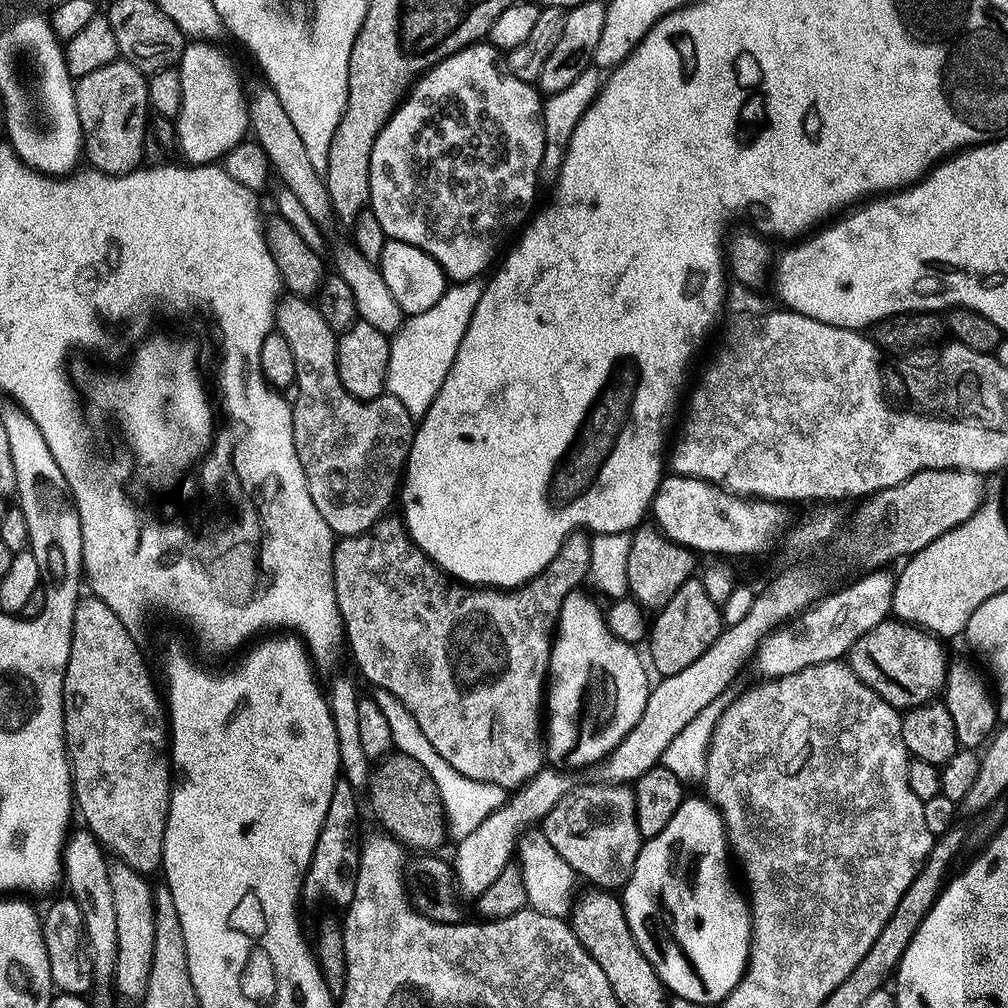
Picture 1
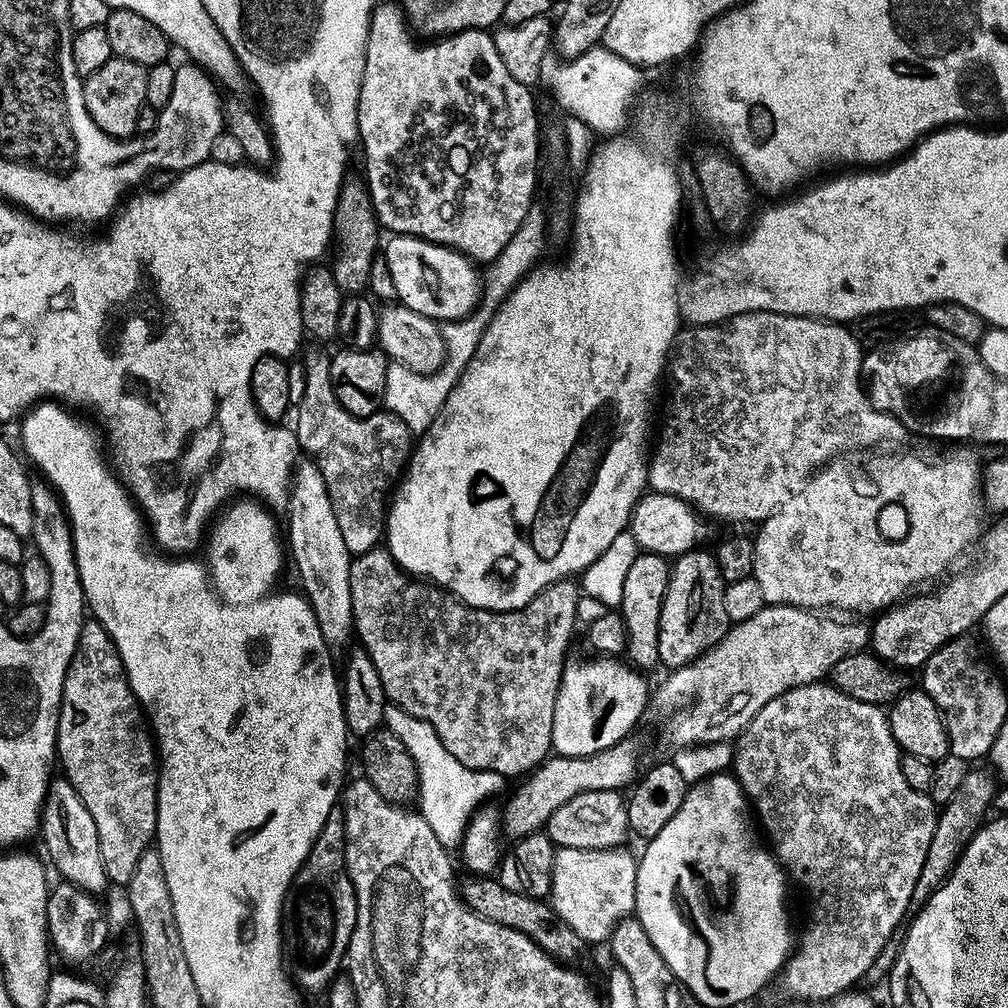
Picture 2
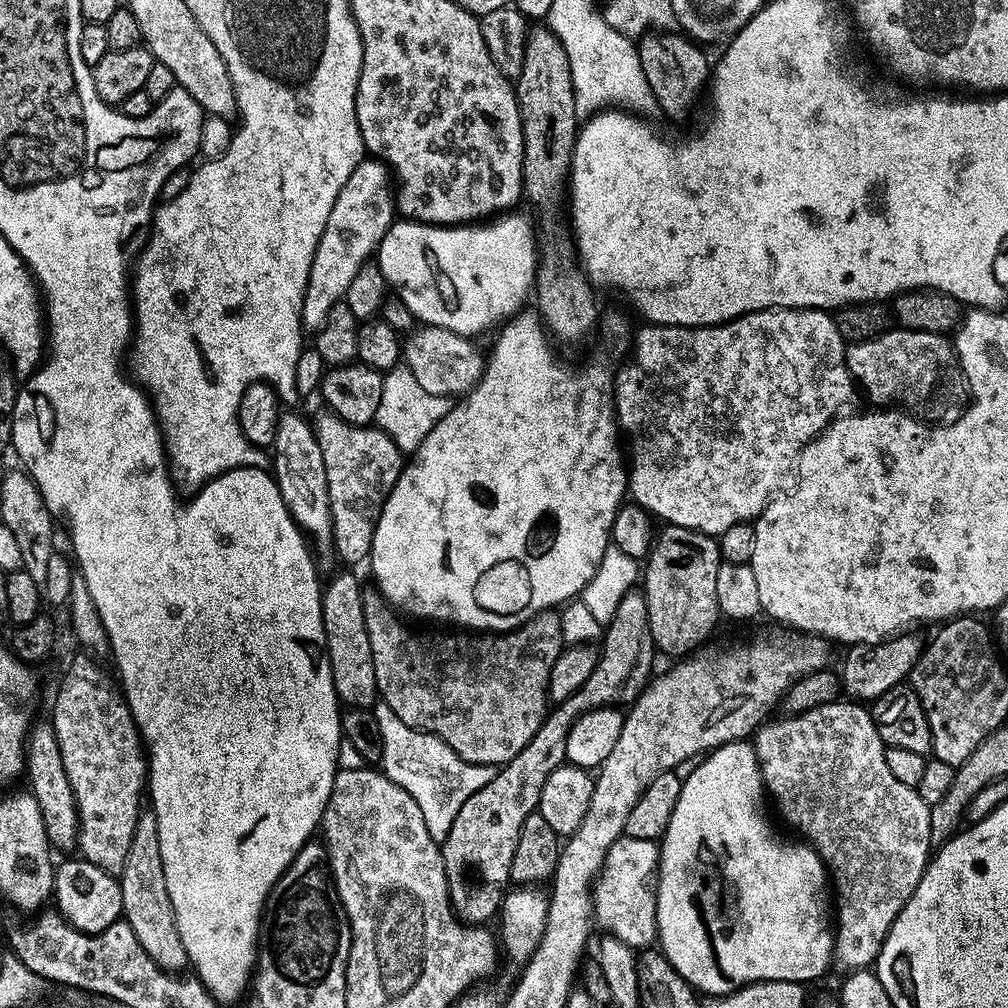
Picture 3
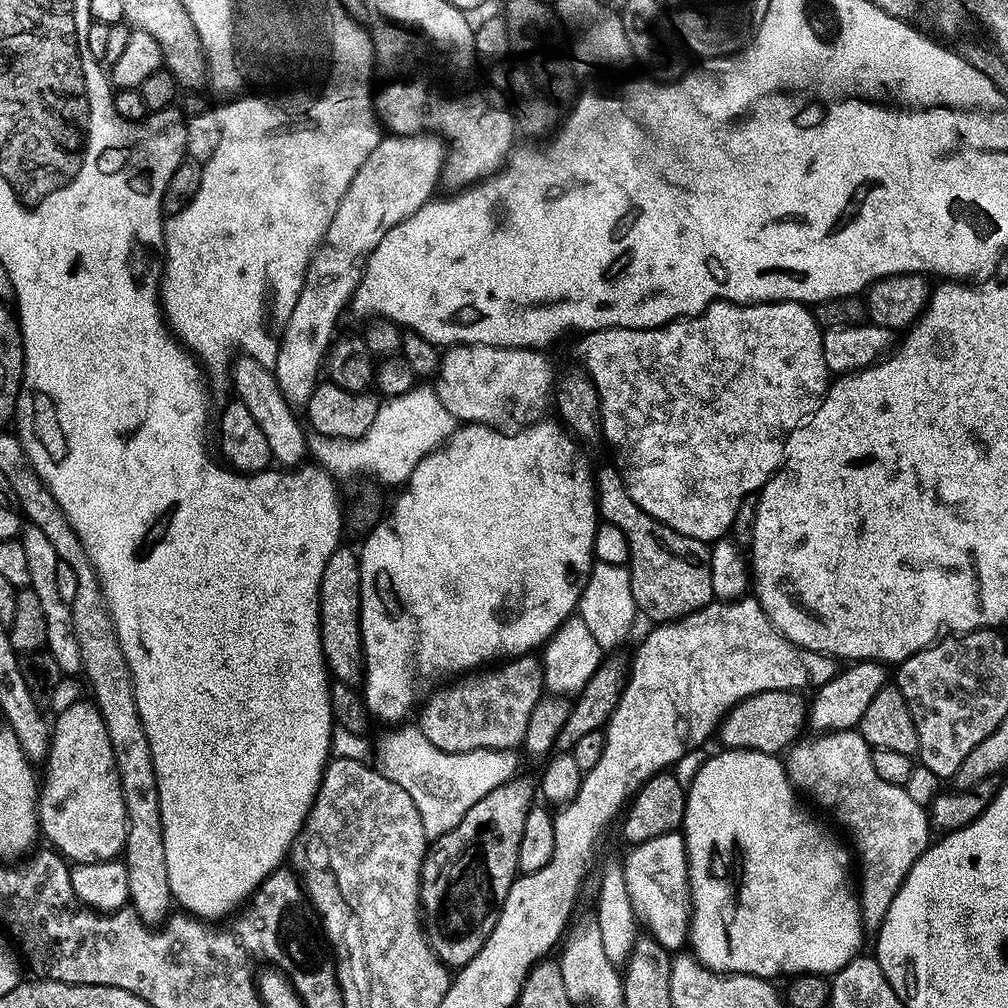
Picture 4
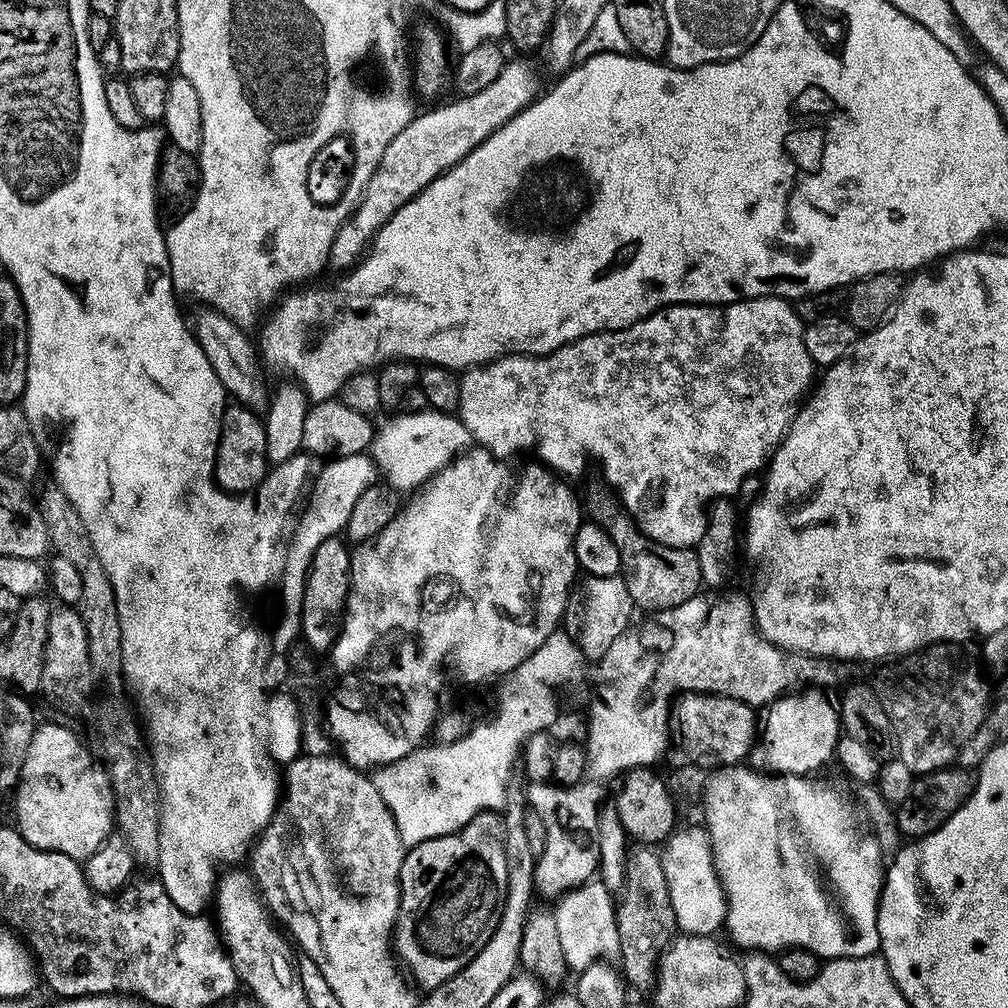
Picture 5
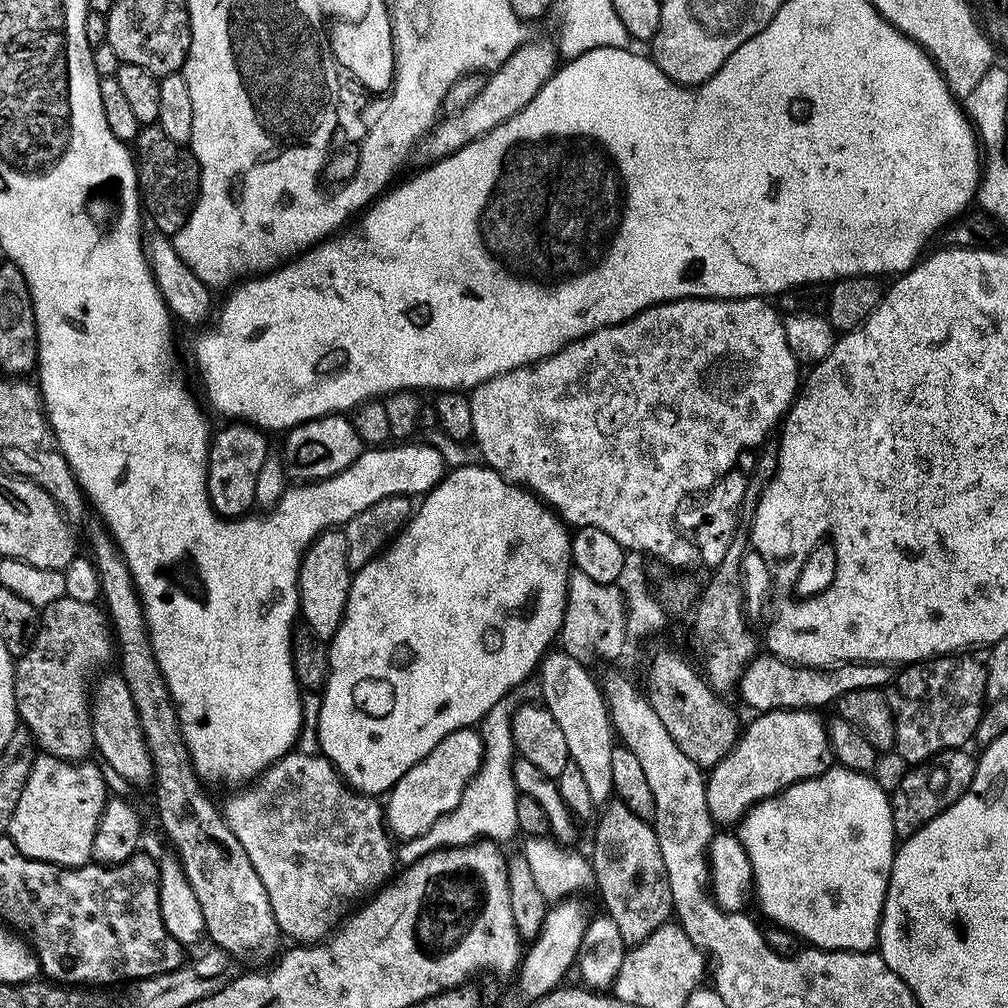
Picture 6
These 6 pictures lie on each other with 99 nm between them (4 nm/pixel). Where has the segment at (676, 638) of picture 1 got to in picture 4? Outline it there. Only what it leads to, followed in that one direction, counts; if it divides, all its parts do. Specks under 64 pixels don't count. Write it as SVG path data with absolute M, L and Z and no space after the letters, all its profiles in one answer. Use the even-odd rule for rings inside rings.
M611 463L604 464L595 469L596 478L596 504L598 516L601 521L618 526L628 543L628 573L631 574L630 586L634 594L634 602L641 613L644 612L652 619L652 622L667 622L680 620L691 612L697 612L713 603L714 597L711 588L711 552L712 549L707 543L698 538L690 538L686 534L678 534L670 526L658 522L634 498L630 498L628 487L620 476L619 468Z

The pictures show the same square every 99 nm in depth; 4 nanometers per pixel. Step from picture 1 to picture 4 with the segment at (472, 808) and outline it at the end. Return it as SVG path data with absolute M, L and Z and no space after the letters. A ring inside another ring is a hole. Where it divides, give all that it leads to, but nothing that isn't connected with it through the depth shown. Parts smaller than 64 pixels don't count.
M408 726L393 727L381 738L374 764L386 779L410 794L428 838L441 836L458 826L478 798L486 798L490 790L517 775L515 751L491 752L483 748L473 752L443 752L420 733L419 727L404 727Z

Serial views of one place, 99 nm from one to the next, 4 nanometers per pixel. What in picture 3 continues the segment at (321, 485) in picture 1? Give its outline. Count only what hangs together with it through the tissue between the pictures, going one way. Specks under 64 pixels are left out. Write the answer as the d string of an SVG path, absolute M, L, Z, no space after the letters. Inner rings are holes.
M312 390L309 394L308 408L316 412L310 416L310 425L318 446L322 448L322 462L326 462L335 555L340 555L348 566L356 566L352 564L360 564L363 560L365 563L372 554L374 530L384 503L388 501L388 495L394 490L405 466L405 453L400 451L395 438L383 428L348 424L325 410L324 398L319 391Z

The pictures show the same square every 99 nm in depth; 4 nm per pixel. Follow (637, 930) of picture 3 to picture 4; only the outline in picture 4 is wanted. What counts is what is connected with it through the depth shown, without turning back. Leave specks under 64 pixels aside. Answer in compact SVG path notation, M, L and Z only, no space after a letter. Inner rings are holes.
M679 831L667 832L635 845L631 851L626 859L626 873L635 919L652 931L651 939L663 948L685 947L690 936L689 854L685 837Z

